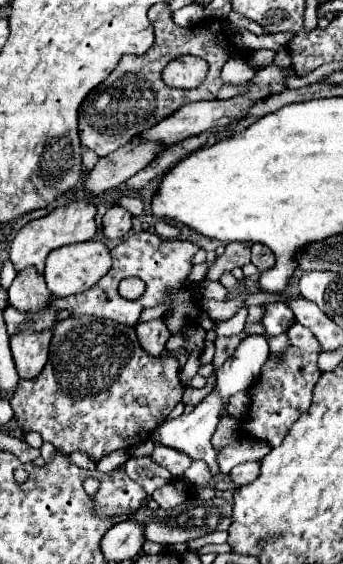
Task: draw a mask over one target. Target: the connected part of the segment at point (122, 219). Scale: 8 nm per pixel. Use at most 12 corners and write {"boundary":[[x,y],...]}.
{"boundary":[[114,205],[102,217],[102,235],[122,239],[132,215]]}

